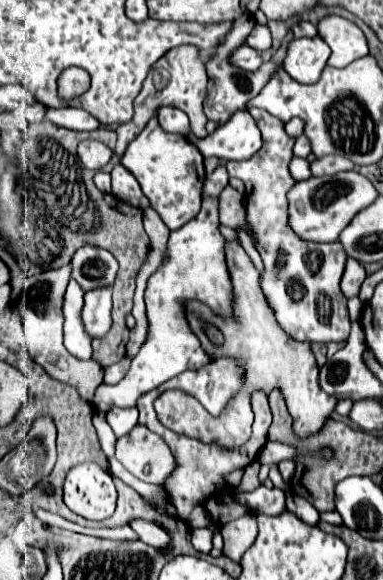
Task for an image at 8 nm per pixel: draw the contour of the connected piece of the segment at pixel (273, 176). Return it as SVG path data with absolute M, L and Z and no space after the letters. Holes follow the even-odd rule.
M251 108L261 134L263 146L249 160L227 162L229 176L243 180L245 202L247 202L247 222L259 240L259 254L265 264L265 274L261 278L261 288L269 300L277 322L295 340L307 342L345 342L349 336L349 314L347 300L341 294L341 276L345 270L347 254L341 242L335 244L315 244L297 238L289 230L289 202L287 192L295 186L295 178L289 172L293 160L295 138L285 132L285 124L261 108ZM323 304L323 314L321 306Z

